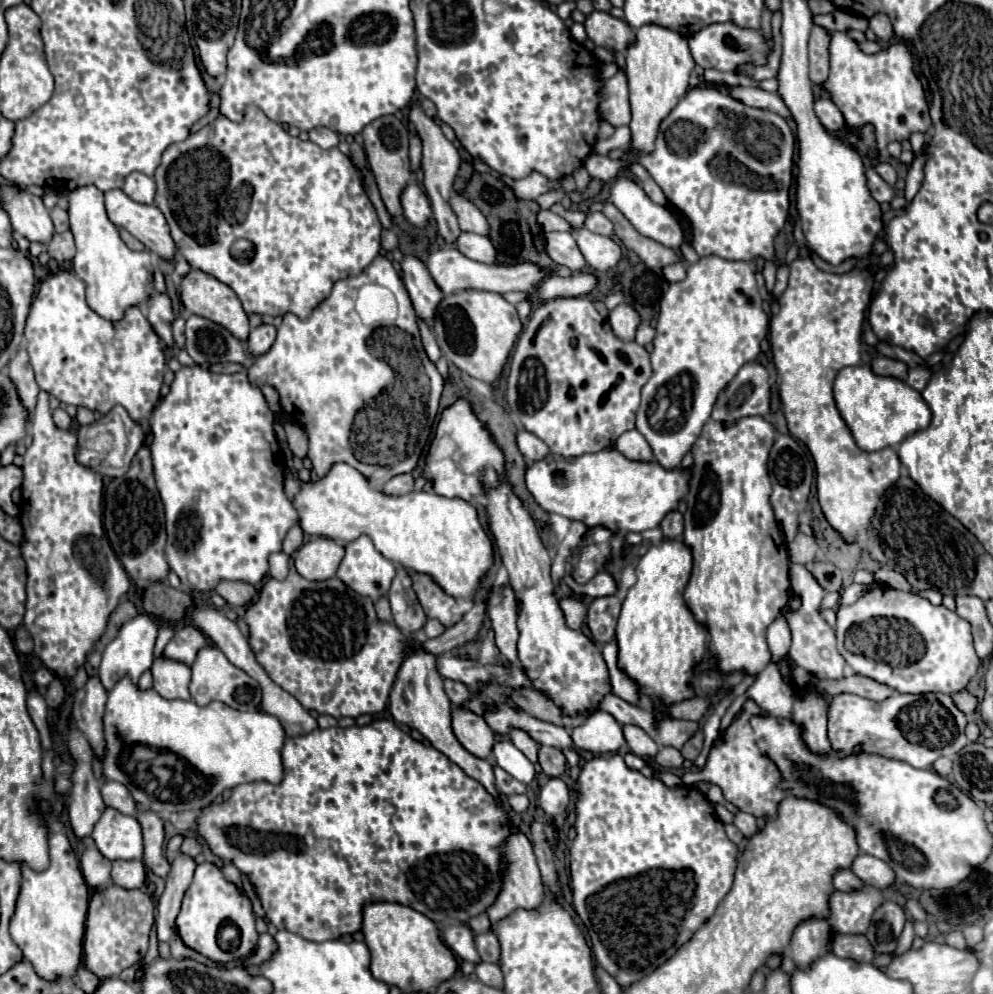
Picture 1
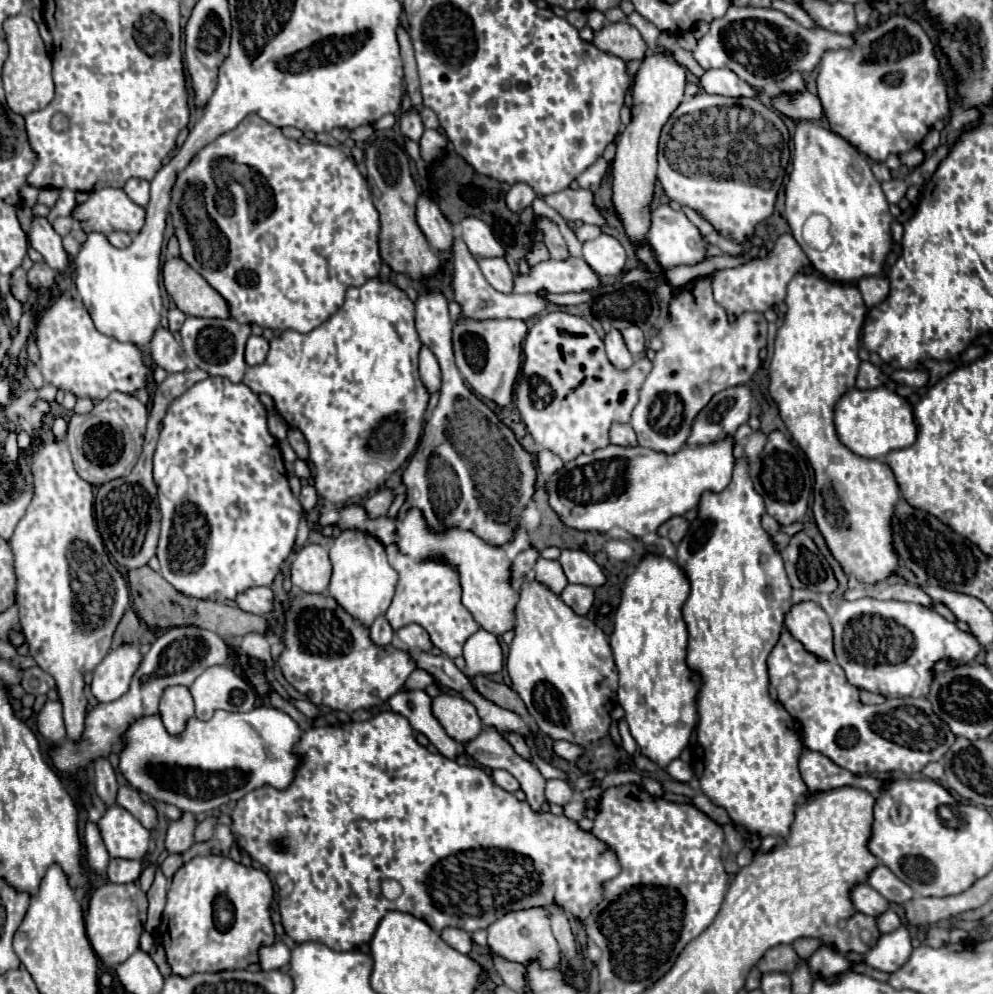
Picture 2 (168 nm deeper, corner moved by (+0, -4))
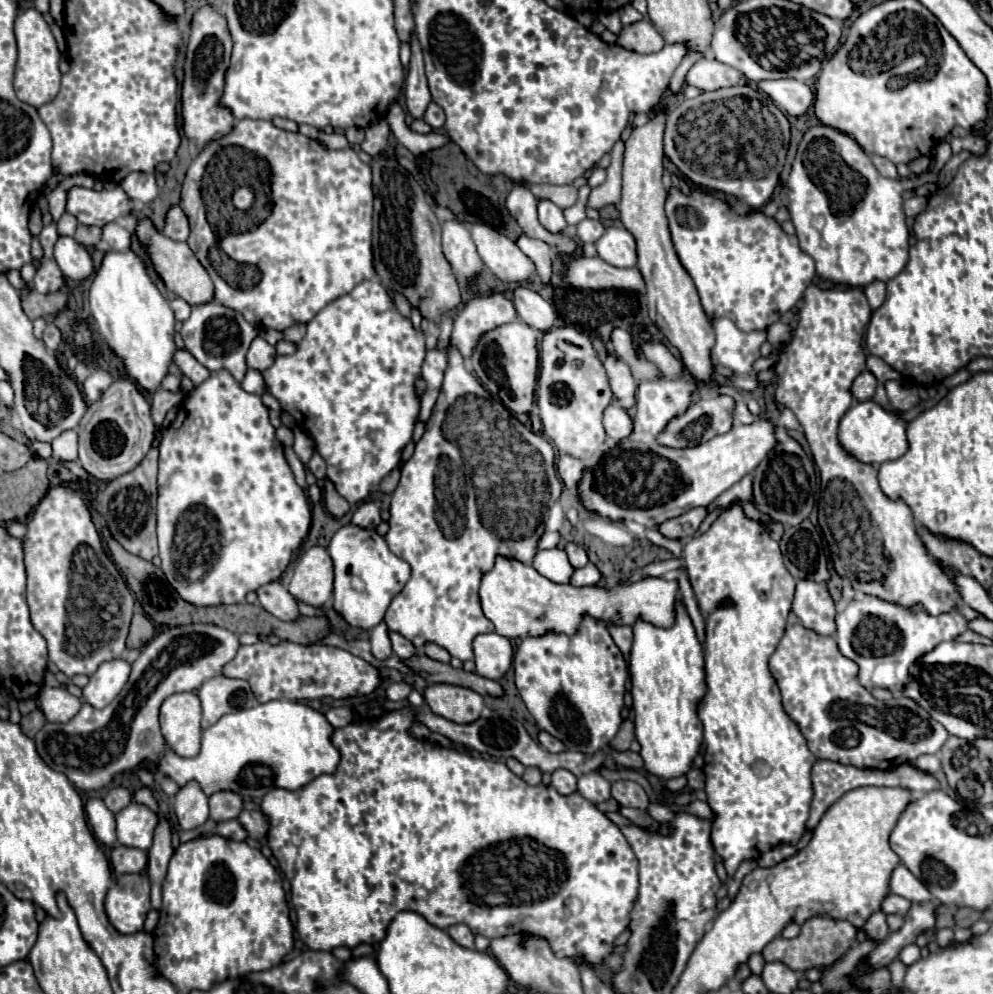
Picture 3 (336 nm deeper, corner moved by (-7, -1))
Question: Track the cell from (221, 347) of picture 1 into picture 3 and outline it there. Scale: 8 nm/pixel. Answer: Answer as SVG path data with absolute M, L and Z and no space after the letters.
M204 303L198 307L192 307L192 315L188 321L184 321L180 335L184 339L184 347L210 371L226 369L230 371L236 381L242 381L248 365L246 365L246 351L250 343L258 337L258 327L248 323L240 313L232 311L230 307L224 307L222 303Z

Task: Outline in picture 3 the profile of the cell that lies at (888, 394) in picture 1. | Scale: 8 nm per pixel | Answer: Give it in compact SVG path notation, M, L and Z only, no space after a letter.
M858 401L846 411L846 415L840 421L838 439L840 439L840 445L850 455L872 465L880 465L884 461L902 457L908 451L906 421L902 421L902 417L896 411L886 411L874 401Z

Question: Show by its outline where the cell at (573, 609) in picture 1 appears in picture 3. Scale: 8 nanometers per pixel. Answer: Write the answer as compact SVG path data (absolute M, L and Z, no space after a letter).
M588 563L584 569L576 569L570 579L570 585L574 587L592 587L598 583L600 583L600 571L596 569L594 563Z

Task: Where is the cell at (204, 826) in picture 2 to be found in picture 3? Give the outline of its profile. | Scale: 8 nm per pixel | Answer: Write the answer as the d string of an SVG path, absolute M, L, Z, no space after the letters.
M214 793L210 797L210 819L214 823L236 819L242 811L242 799L236 793Z

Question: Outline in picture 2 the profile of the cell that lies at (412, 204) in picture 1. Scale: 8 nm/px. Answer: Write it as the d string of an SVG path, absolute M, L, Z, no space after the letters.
M427 194L417 200L417 224L427 236L431 248L439 252L449 252L453 248L453 226Z

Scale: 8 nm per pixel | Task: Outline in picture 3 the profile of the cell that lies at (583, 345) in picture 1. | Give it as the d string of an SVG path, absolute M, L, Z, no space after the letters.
M578 325L548 329L540 341L540 375L534 391L544 433L558 447L576 459L588 459L606 439L604 409L614 403L606 367L588 333Z

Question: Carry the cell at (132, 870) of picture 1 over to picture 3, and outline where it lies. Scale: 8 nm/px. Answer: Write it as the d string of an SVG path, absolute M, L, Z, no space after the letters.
M116 845L112 849L110 861L116 873L142 873L146 869L148 857L140 849L128 849L124 845Z

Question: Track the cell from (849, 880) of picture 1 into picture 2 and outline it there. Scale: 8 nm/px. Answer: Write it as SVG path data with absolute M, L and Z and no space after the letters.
M869 884L857 886L851 892L851 900L855 904L855 910L863 912L867 916L879 916L881 912L885 912L889 908L889 902L877 890L873 890Z

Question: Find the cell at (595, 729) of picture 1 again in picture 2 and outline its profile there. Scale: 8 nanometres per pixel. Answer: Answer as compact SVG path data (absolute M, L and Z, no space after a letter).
M555 740L553 742L553 752L557 756L565 758L565 760L575 760L575 758L579 758L581 748L575 746L575 744L571 744L571 742L565 742L565 740Z

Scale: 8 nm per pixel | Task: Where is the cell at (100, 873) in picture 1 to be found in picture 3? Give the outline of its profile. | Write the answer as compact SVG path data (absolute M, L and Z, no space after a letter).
M90 799L86 803L86 817L94 831L94 837L106 847L114 847L116 843L116 821L114 813L102 803L102 799Z

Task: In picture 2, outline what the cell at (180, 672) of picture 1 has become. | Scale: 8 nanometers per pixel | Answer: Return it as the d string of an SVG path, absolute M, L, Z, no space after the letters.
M169 686L163 692L161 704L159 704L159 714L163 720L163 726L167 728L169 734L177 736L185 730L187 718L195 716L193 710L193 698L189 688L185 686Z

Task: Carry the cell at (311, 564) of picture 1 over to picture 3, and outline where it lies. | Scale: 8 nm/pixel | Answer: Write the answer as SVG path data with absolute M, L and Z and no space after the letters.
M316 545L300 557L288 591L308 605L322 607L332 597L332 581L332 559L324 547Z

